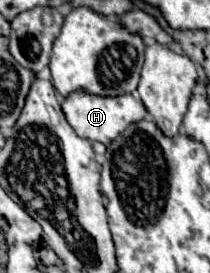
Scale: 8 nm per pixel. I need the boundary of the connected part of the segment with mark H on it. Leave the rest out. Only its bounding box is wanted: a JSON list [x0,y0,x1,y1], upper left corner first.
[62,92,148,144]

